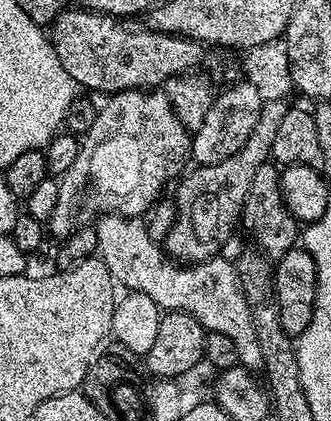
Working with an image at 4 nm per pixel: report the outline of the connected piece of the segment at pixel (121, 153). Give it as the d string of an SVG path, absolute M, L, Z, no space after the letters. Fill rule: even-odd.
M132 88L126 92L114 92L106 100L109 101L98 107L91 130L80 137L81 149L79 154L75 154L75 163L71 165L71 170L59 177L59 199L47 221L50 237L68 238L72 232L90 227L98 218L110 213L125 217L144 217L157 204L165 183L168 180L176 181L182 175L181 167L185 160L187 164L190 159L190 133L179 122L164 91Z

